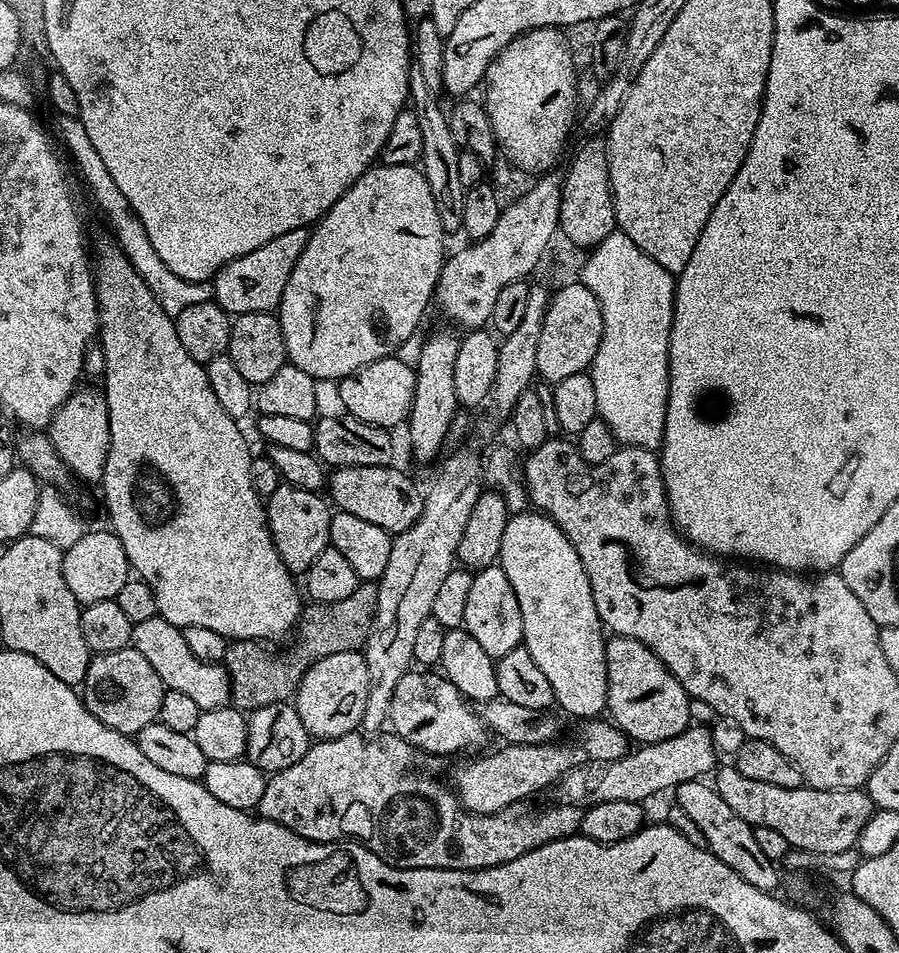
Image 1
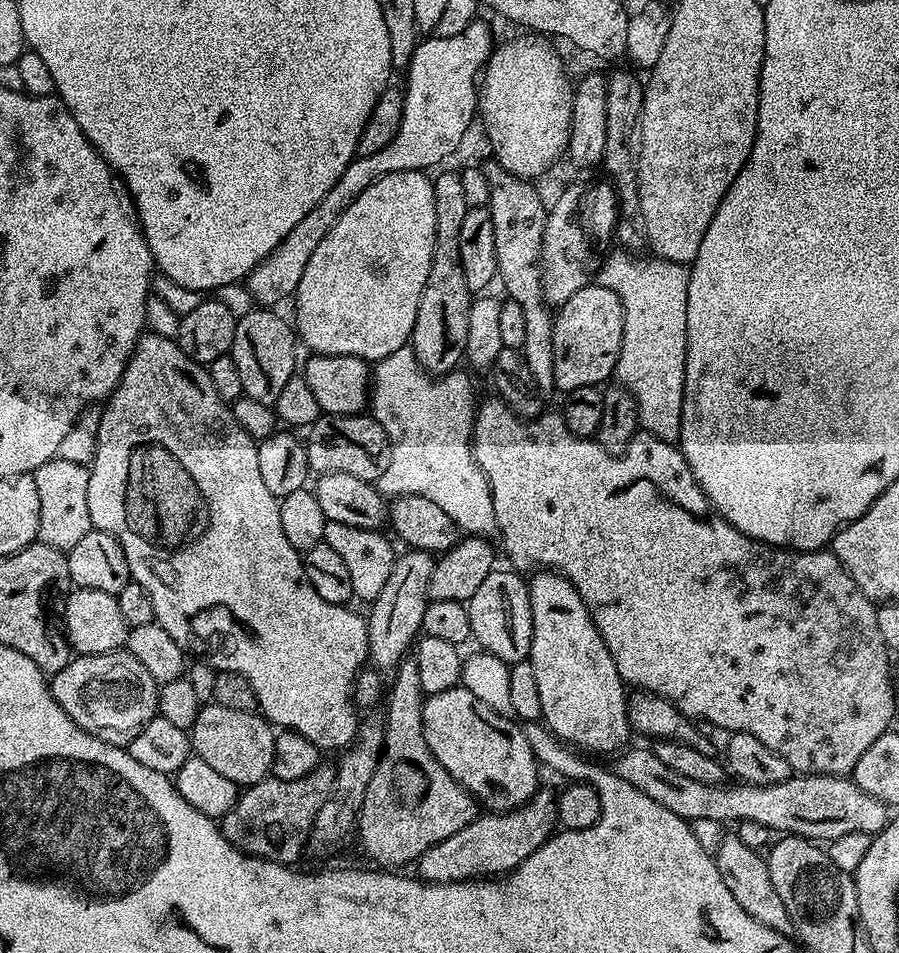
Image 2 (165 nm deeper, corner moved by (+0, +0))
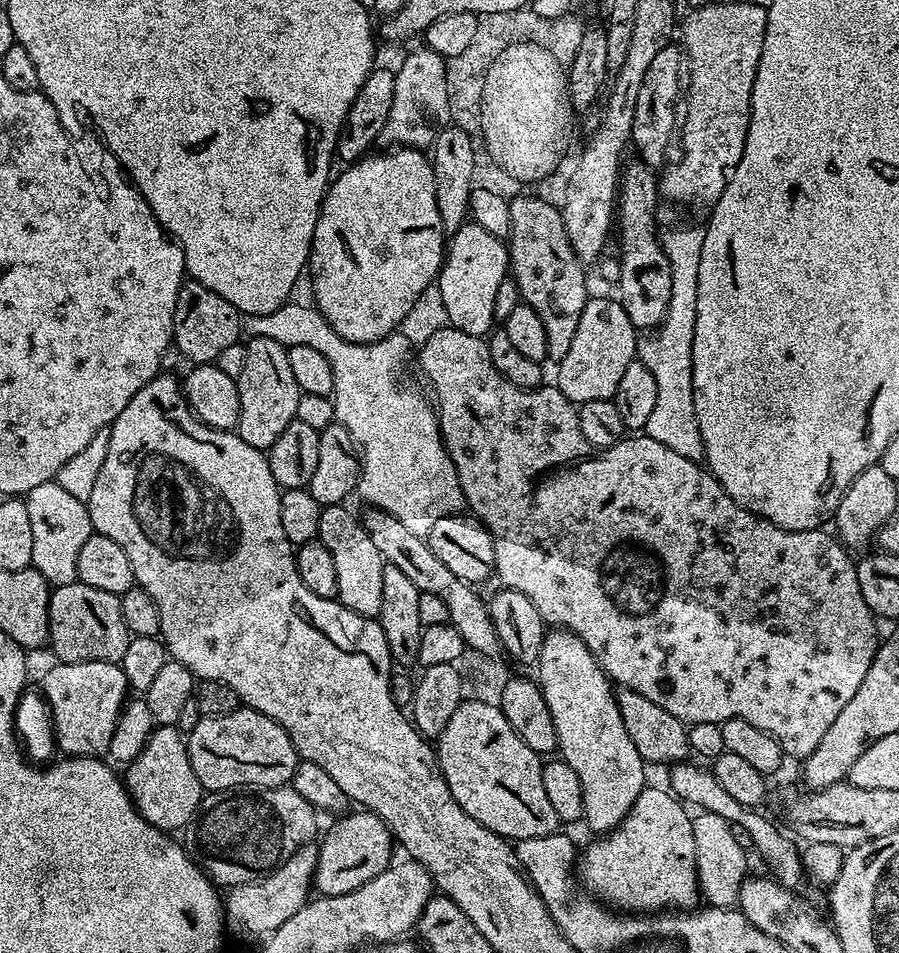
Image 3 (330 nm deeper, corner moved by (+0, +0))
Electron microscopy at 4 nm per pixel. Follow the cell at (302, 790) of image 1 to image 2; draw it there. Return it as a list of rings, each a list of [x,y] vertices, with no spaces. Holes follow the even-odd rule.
[[[331,767],[316,768],[306,778],[278,780],[269,778],[249,784],[239,793],[236,804],[219,821],[225,838],[250,856],[260,856],[264,860],[278,860],[291,865],[303,854],[310,840],[312,823],[322,810],[322,802],[328,800],[332,783],[336,777]]]

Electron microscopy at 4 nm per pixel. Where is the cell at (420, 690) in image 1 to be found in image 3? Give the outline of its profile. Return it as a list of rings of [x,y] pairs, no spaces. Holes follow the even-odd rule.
[[[477,698],[461,699],[458,710],[454,710],[450,722],[446,722],[446,730],[442,730],[434,747],[436,762],[440,766],[440,773],[446,778],[446,786],[450,786],[454,802],[458,802],[458,806],[462,806],[462,810],[466,810],[474,822],[486,826],[509,842],[550,836],[561,827],[546,798],[546,789],[542,787],[542,758],[530,750],[530,746],[526,746],[518,734],[514,734],[499,704],[488,704]]]

